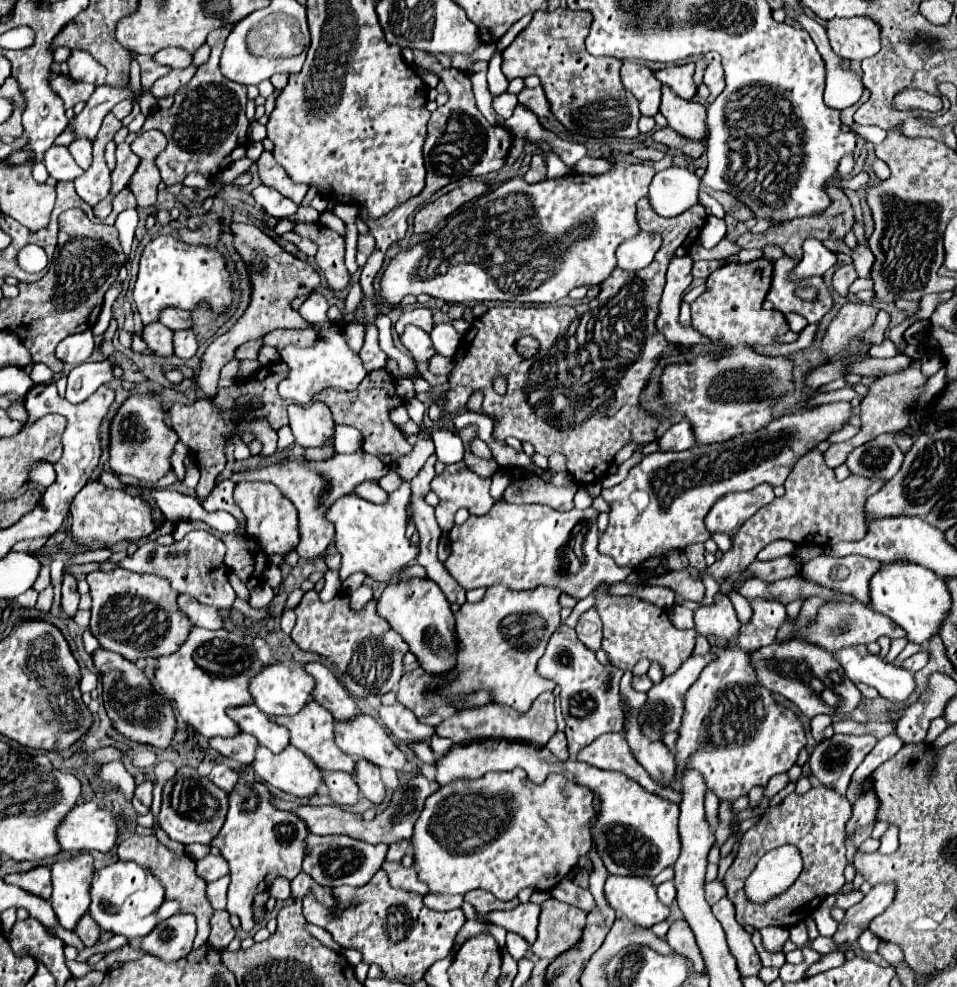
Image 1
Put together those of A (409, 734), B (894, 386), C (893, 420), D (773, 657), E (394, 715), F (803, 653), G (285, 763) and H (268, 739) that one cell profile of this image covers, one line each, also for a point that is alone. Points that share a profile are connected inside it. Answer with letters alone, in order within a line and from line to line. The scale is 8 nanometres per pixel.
A E
B C
D F
G
H

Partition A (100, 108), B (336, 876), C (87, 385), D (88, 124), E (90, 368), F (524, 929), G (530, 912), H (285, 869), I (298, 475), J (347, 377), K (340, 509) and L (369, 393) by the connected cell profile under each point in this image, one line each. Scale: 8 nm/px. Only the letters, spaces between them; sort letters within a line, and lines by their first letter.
A D
B
C E
F G
H
I
J
K
L

